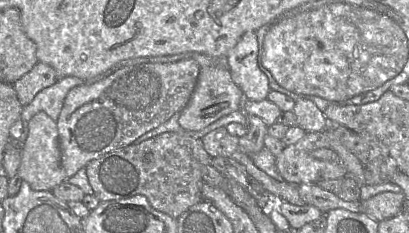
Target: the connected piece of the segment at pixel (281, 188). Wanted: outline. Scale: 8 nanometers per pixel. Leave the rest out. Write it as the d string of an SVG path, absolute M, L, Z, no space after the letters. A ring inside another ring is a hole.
M237 150L232 157L243 165L247 172L274 197L293 205L305 205L300 197L298 185L288 183L284 180L277 180L267 175L253 163L250 156L240 150Z

